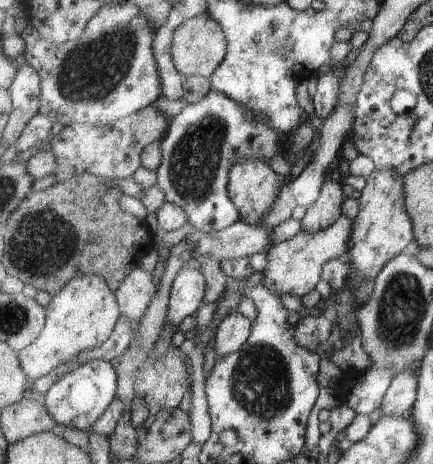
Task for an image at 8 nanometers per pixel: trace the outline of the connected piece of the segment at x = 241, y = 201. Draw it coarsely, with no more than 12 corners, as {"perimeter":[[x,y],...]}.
{"perimeter":[[240,158],[229,196],[242,221],[262,226],[285,176],[268,161]]}

